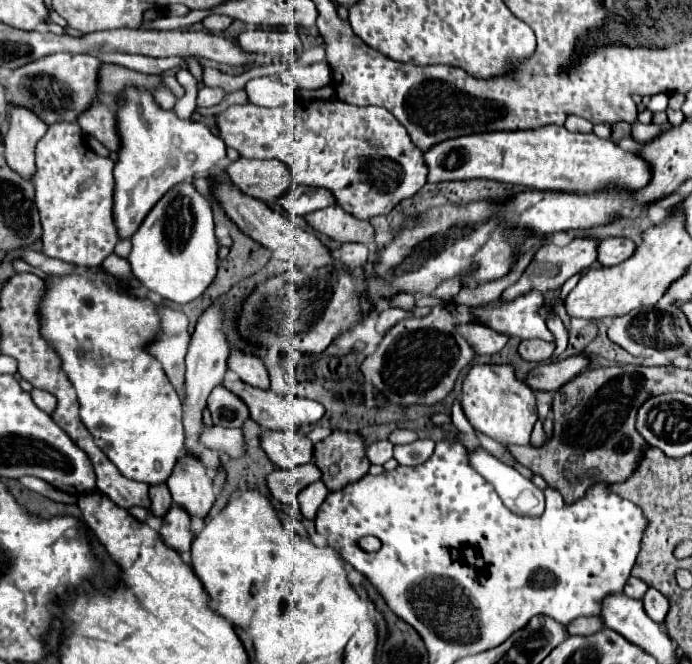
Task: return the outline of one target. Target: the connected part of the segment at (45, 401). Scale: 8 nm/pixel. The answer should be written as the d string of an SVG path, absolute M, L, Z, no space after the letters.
M33 389L33 391L31 391L31 397L33 397L35 405L37 405L41 411L49 413L49 415L51 415L51 413L55 411L55 407L57 407L57 401L55 401L55 397L53 397L51 393L47 393L47 391Z

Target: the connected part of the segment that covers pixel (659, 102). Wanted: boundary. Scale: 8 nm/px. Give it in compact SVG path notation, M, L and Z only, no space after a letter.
M660 93L652 97L650 103L646 106L652 113L665 111L669 103L669 95Z

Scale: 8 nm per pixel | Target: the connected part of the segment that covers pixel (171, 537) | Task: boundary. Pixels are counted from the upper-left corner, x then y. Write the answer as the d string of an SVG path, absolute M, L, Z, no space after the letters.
M171 505L171 509L163 517L163 527L159 533L163 541L175 551L189 551L193 541L189 513L179 505Z

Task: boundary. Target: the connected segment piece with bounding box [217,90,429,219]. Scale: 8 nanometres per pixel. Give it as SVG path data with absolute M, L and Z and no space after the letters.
M293 90L293 99L289 105L285 107L279 107L279 109L265 109L265 107L257 107L251 103L244 105L231 105L227 107L223 113L217 115L217 125L219 125L219 131L221 131L221 139L227 143L227 147L233 147L241 153L241 157L255 157L255 159L279 159L283 161L289 169L291 169L291 177L295 181L295 185L313 185L313 187L325 187L329 189L335 199L337 199L337 205L345 207L345 211L357 215L357 219L371 219L375 215L387 215L399 201L407 199L407 197L413 197L425 183L427 183L427 163L423 159L423 151L409 139L405 127L401 127L401 123L397 123L397 119L393 117L391 111L387 111L385 107L357 107L357 105L347 105L347 103L341 103L341 101L305 101L301 103L301 111L295 109L294 104L298 98L304 100L300 96L301 90Z

